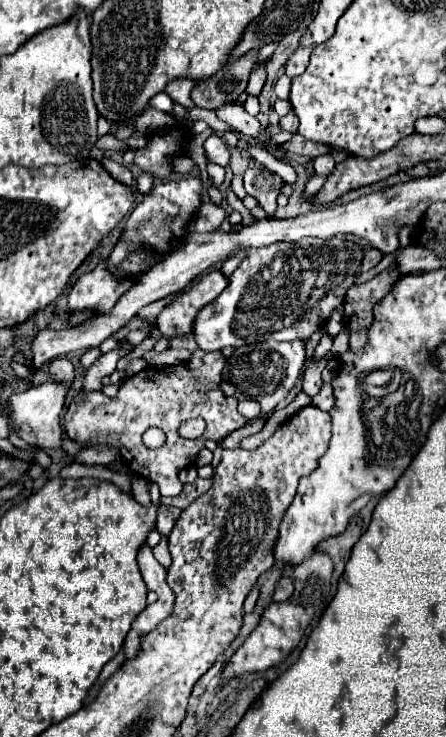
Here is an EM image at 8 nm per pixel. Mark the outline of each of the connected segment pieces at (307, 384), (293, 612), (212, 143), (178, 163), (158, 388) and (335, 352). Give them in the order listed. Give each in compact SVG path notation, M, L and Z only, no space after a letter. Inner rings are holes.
M325 355L323 359L311 359L311 363L305 367L305 371L303 371L303 391L309 395L309 397L313 397L319 389L321 389L321 383L323 383L323 379L321 379L321 371L325 369L325 365L331 361L333 357L331 355Z
M315 551L311 557L307 557L303 563L293 567L293 595L283 603L271 603L259 619L259 625L251 631L251 635L245 639L245 643L237 649L237 653L229 659L227 667L223 669L221 683L227 683L229 679L247 673L247 671L265 671L277 663L281 663L301 641L305 627L311 623L313 615L321 611L331 597L331 573L333 563L329 555Z
M211 135L211 137L205 141L203 147L205 147L205 153L207 153L209 157L213 157L213 159L217 159L217 161L223 161L223 163L217 163L217 165L227 167L227 163L229 163L229 147L225 145L225 141L221 141L219 137Z
M187 156L177 157L172 161L172 168L176 173L188 174L194 166L193 161Z
M197 349L191 353L187 363L171 365L165 369L145 367L137 375L127 377L115 397L105 397L101 391L81 391L67 407L65 431L69 439L77 441L83 447L101 443L117 447L133 473L149 479L151 483L157 483L163 497L175 497L183 489L183 483L179 481L179 471L195 463L195 457L205 447L205 441L221 441L223 437L247 423L247 419L243 419L243 415L239 415L237 411L237 399L219 391L223 367L225 357L221 351L205 353ZM197 417L205 419L205 433L199 439L179 437L179 425ZM149 427L159 427L165 431L167 439L163 447L149 449L143 445L141 435Z
M342 329L341 332L334 337L333 347L331 349L332 356L338 358L349 349L349 331Z

